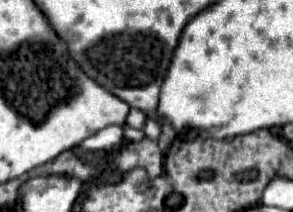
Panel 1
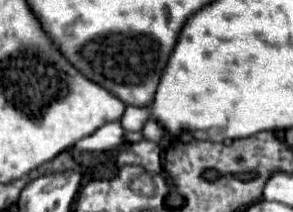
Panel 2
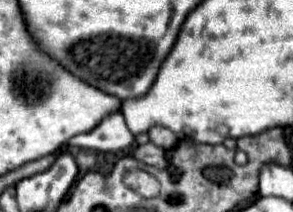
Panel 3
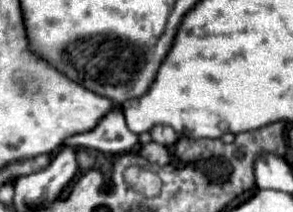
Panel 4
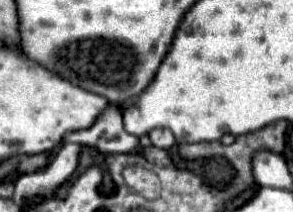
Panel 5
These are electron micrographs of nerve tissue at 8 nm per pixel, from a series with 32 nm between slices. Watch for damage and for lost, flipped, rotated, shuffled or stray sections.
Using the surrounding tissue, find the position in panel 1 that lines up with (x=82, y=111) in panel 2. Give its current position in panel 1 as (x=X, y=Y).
(x=84, y=112)

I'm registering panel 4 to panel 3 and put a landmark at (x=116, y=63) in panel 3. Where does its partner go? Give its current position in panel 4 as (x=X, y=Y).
(x=115, y=66)

